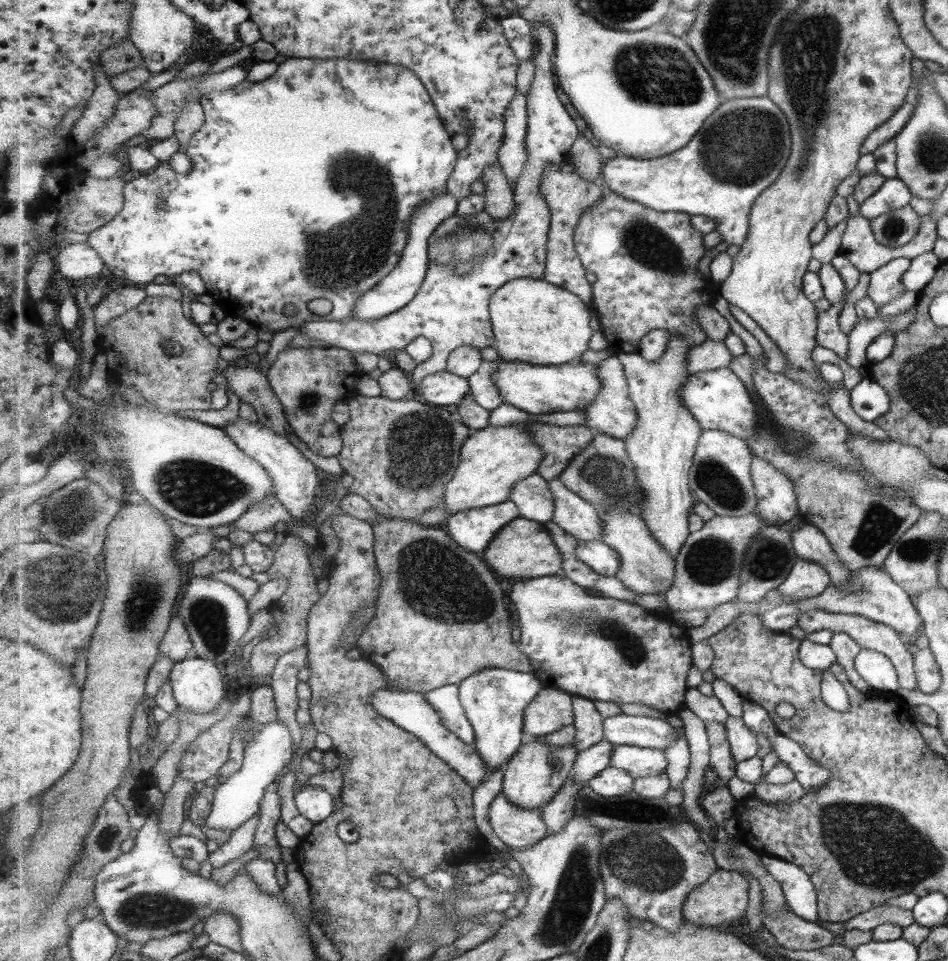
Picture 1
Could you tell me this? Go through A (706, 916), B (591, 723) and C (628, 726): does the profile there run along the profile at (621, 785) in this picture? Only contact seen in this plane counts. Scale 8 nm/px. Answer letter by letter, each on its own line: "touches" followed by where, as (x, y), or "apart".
A: apart
B: apart
C: apart

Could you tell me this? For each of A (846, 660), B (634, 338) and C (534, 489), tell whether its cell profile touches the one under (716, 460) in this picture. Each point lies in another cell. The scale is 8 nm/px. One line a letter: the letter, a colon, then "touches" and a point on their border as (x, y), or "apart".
A: apart
B: apart
C: apart

